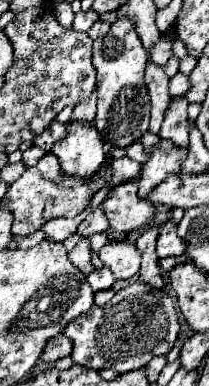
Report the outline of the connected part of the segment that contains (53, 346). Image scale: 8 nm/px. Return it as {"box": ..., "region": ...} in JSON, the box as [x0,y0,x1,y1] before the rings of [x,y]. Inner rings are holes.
{"box":[42,334,72,362],"region":[[[60,334],[60,336],[54,336],[52,340],[48,340],[48,348],[44,348],[42,360],[56,362],[58,358],[70,356],[70,352],[72,352],[72,342],[64,334]]]}

